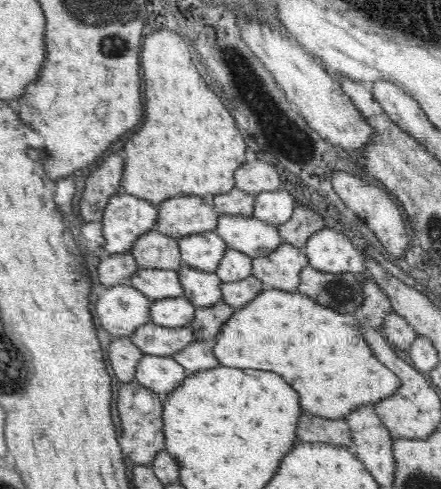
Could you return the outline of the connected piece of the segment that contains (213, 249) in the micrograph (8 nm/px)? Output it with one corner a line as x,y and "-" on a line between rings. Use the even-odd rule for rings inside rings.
216,231
190,234
176,239
182,262
193,269
215,272
223,253
229,249

